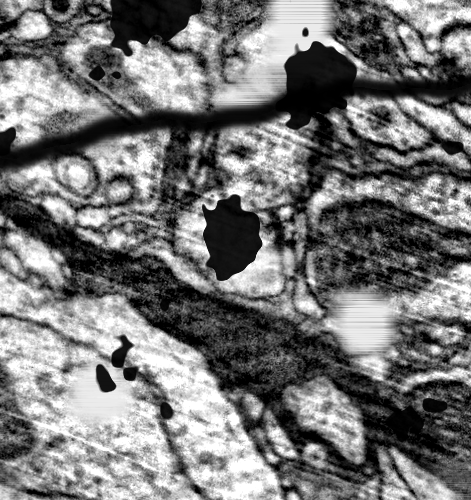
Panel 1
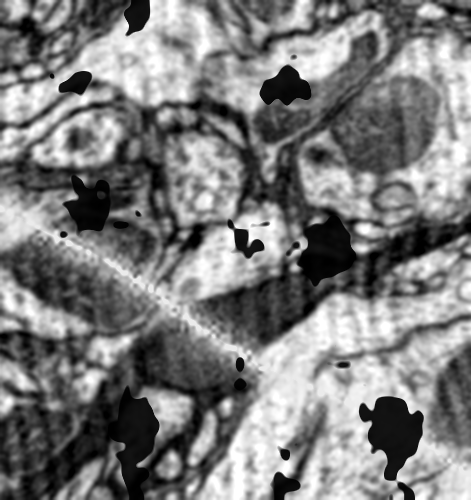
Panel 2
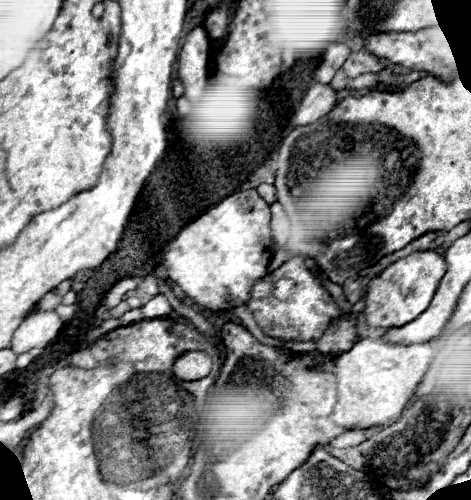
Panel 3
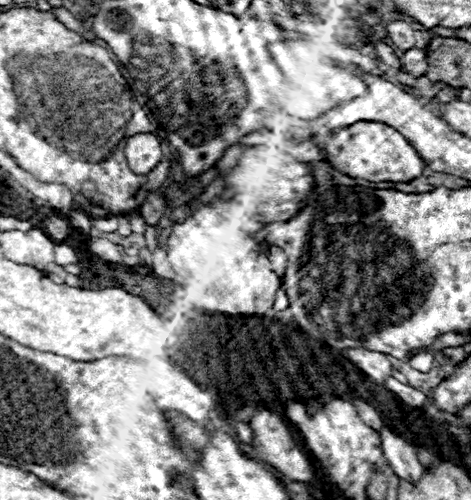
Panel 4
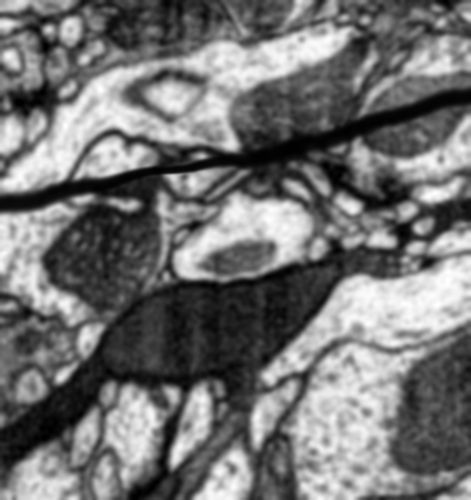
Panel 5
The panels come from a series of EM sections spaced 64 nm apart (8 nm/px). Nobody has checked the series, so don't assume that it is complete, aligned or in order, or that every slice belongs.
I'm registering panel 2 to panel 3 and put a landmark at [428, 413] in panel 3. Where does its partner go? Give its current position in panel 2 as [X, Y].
[119, 1]

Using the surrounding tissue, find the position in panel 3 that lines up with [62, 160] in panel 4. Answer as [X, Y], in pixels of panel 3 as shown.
[101, 391]

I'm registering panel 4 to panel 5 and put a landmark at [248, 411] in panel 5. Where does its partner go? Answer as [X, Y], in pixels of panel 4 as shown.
[210, 432]

